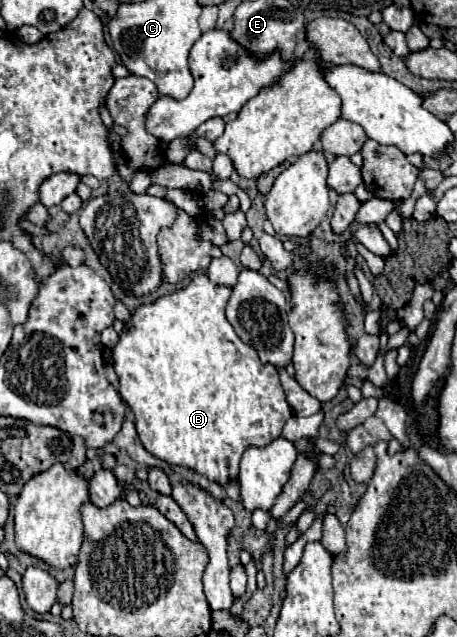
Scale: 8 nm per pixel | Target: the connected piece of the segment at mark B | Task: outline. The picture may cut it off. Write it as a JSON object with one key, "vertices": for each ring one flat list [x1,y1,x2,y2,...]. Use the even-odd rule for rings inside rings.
{"vertices":[[206,274,194,276,192,282,186,288,182,288,174,294,168,294,168,296,162,296,152,304,142,304,132,314,128,324,124,326,124,332,120,334,120,342,112,350,114,368,116,368,116,374,120,378,120,396,126,400,126,404,132,408,132,412,136,416,136,430,138,430,138,436,140,436,140,442,144,444,144,448,150,454,154,454,156,458,162,458,168,464,176,464,176,466,182,466,182,468,190,468,198,474,204,474,210,482,218,482,220,486,226,486,230,480,238,480,238,462,242,458,242,452,248,446,266,446,272,440,276,440,282,434,282,428,284,428,286,420,292,416,292,408,286,402,286,394,282,390,278,370,272,364,262,364,260,358,256,356,256,350,248,348,238,338,238,334,234,332,230,322,226,320,224,308,226,308,226,302,230,298,230,292,232,292,230,288,216,288,206,278]]}

